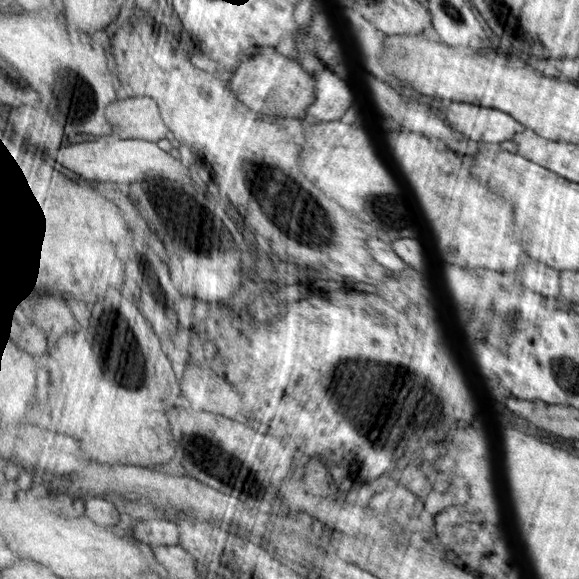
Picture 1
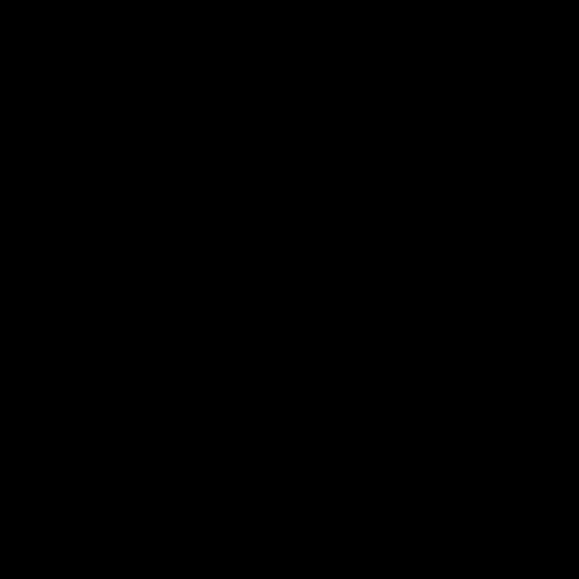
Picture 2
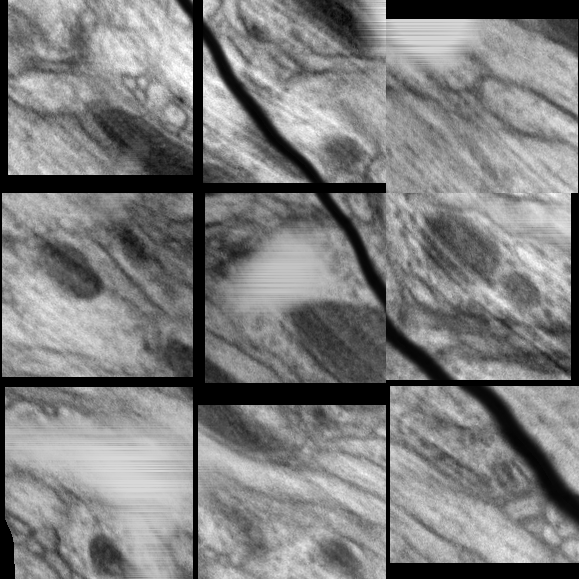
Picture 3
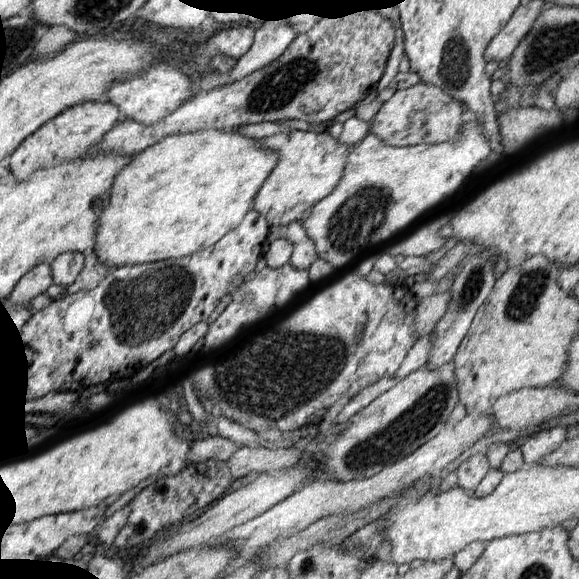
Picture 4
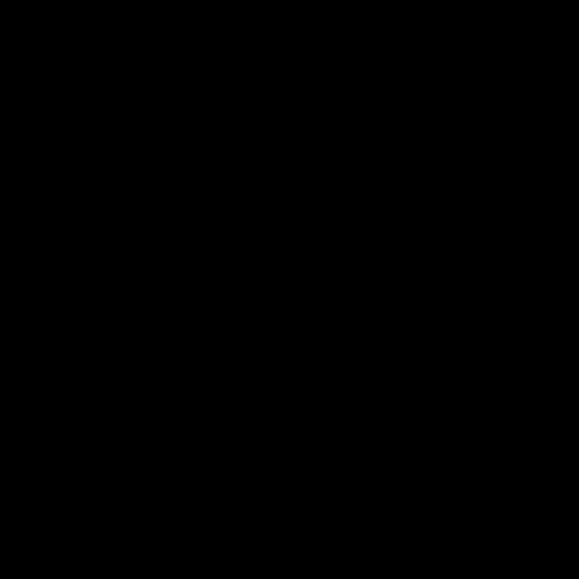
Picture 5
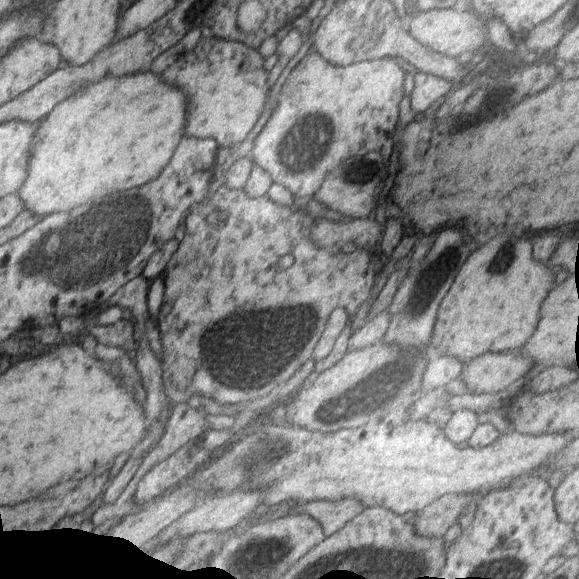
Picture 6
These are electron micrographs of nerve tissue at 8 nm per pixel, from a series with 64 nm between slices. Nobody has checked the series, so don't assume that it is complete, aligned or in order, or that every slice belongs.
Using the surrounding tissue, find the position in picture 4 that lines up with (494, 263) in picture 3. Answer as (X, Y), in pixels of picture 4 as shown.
(116, 317)

